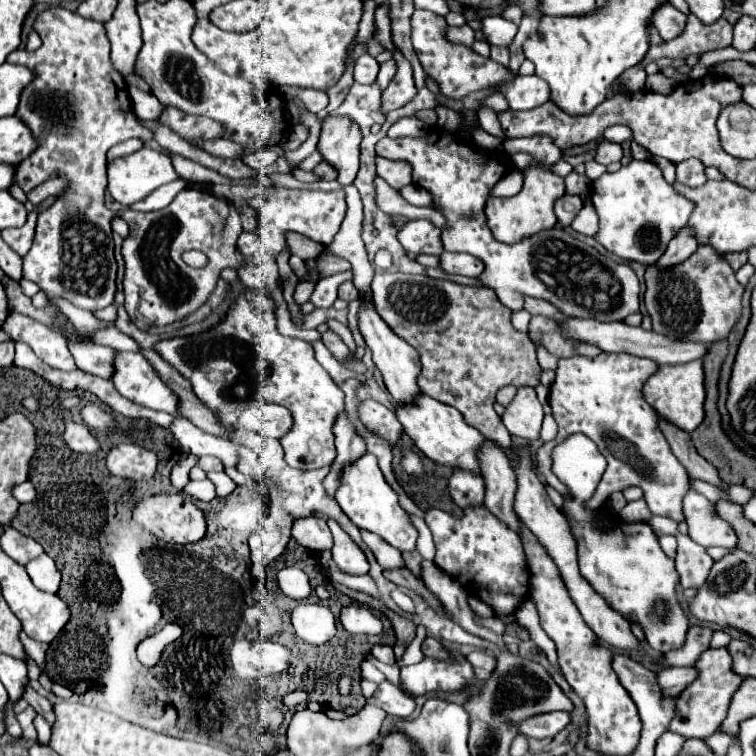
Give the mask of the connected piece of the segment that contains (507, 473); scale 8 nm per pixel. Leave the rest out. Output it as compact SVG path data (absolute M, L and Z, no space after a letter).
M486 439L480 447L480 471L484 471L484 505L514 531L520 529L518 517L514 513L514 491L516 475L510 469L508 457L500 451L498 443Z

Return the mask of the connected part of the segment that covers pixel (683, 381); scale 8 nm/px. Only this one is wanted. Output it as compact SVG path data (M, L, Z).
M700 361L682 365L660 365L658 371L644 383L644 401L658 411L668 423L676 423L682 431L694 431L704 419L704 369Z

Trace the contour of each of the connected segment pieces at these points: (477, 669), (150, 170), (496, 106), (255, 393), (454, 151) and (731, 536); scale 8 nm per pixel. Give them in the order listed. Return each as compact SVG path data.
M476 649L476 651L468 653L466 659L472 665L476 679L488 679L490 673L494 671L494 667L496 667L496 657L490 655L490 653L486 653L486 651L478 651Z
M142 147L140 151L126 155L126 157L120 157L120 159L114 159L108 165L108 191L112 193L112 197L118 203L122 203L126 207L148 197L154 189L158 189L160 185L170 183L174 179L178 179L178 175L170 163L170 155L166 151L152 149L152 147Z
M494 93L494 95L488 95L488 97L482 101L482 107L490 107L490 109L494 109L496 113L500 113L500 111L508 109L508 105L506 105L506 99L498 97L498 93Z
M248 289L214 331L196 337L166 339L156 345L156 351L190 379L194 393L224 425L236 427L238 415L254 401L284 405L294 417L294 429L280 441L286 463L300 469L332 465L336 457L332 427L336 415L344 411L344 393L314 359L314 349L308 341L278 333L274 309L276 305L268 293Z
M434 129L420 139L384 137L376 145L376 153L388 159L406 159L412 165L414 183L432 193L434 203L448 221L450 229L442 233L444 251L464 251L482 259L486 265L480 275L482 283L494 289L500 302L512 311L523 308L524 297L546 299L566 315L594 317L600 321L622 321L626 315L638 311L640 283L636 273L628 265L600 255L594 247L564 233L562 227L556 227L556 231L540 231L540 235L514 245L500 243L492 237L484 221L484 201L494 183L504 175L504 165L496 157L452 139L442 129Z
M690 489L684 497L684 515L688 519L688 535L702 547L736 545L736 531L732 531L718 513L712 515L712 501L704 495Z

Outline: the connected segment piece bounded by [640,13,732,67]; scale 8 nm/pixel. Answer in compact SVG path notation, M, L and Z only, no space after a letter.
M690 13L684 31L676 39L664 43L664 45L650 47L648 55L645 56L640 65L645 67L660 57L686 59L688 55L702 55L704 51L728 47L730 43L732 43L732 27L726 19L718 19L716 23L706 25L696 15Z

